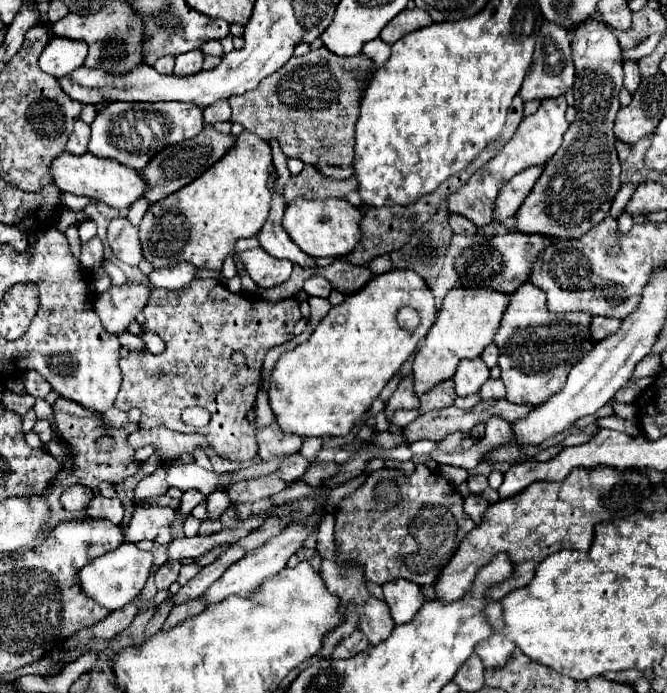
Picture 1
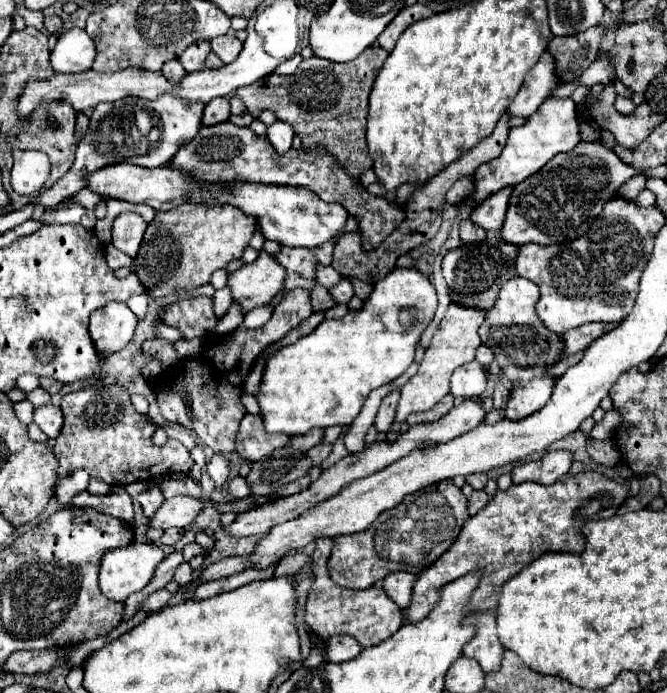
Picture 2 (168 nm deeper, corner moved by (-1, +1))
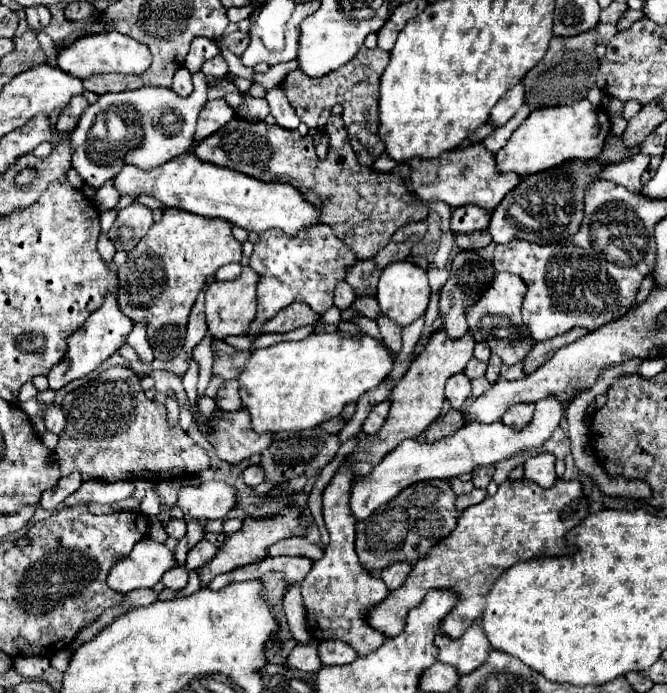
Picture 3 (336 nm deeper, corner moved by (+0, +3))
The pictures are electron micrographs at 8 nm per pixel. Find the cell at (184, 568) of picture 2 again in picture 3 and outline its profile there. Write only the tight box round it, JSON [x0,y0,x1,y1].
[162,566,188,590]

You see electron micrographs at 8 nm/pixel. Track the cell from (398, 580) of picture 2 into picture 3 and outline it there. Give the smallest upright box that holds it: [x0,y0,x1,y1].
[382,562,410,592]

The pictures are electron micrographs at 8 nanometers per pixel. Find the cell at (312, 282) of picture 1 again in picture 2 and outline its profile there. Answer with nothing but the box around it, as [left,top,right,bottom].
[331,280,353,304]

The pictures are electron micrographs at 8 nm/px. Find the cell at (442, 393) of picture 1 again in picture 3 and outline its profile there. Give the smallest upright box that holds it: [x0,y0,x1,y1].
[426,410,464,442]

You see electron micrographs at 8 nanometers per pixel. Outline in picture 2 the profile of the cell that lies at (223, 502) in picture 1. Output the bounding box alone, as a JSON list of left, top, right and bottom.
[229,476,249,500]

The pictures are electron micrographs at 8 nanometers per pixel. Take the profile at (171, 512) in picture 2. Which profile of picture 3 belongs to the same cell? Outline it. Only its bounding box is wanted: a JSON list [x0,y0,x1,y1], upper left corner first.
[176,482,236,520]

